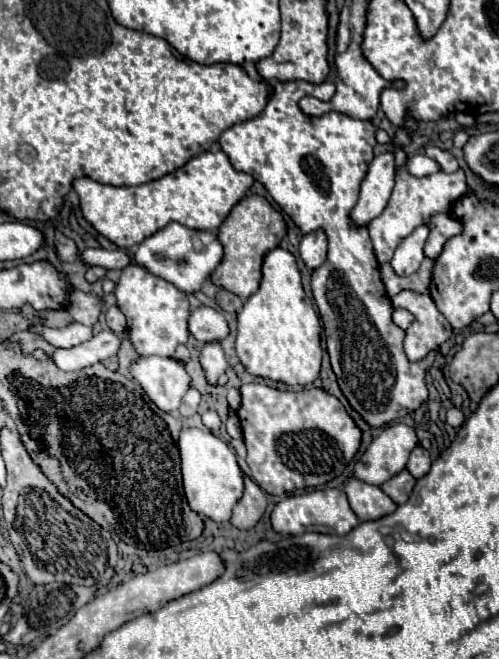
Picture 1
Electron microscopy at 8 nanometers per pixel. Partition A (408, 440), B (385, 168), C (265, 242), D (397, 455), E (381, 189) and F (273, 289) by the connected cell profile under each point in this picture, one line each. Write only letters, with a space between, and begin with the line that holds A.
A D
B E
C
F

